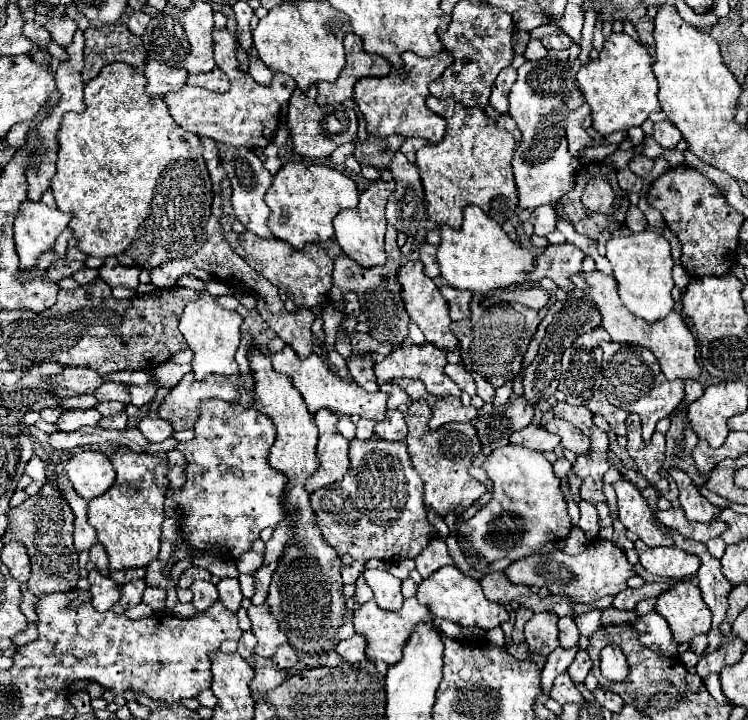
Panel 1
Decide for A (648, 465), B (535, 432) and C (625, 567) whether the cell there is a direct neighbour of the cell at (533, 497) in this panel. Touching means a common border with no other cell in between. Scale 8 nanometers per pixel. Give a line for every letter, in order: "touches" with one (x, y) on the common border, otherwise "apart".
A: apart
B: touches (526, 447)
C: touches (522, 557)

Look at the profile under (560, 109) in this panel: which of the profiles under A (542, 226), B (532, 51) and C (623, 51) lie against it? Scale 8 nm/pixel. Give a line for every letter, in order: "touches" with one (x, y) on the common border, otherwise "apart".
A: touches (542, 205)
B: touches (537, 59)
C: touches (577, 84)

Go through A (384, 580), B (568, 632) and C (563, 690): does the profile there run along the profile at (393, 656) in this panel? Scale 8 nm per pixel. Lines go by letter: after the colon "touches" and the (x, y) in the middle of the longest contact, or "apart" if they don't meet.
A: touches (387, 609)
B: apart
C: apart

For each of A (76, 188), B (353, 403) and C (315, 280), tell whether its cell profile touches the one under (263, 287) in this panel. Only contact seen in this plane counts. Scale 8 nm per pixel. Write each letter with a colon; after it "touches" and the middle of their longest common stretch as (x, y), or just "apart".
A: touches (205, 224)
B: touches (297, 354)
C: touches (248, 263)

